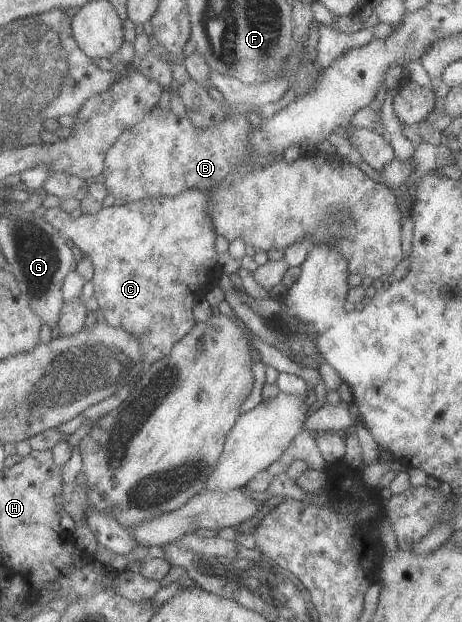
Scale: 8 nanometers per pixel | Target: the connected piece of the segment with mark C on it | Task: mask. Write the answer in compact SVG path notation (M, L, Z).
M189 190L177 197L156 197L102 208L94 215L82 213L77 219L72 219L70 213L59 208L45 212L45 217L58 227L60 233L92 261L95 268L94 297L99 303L99 311L111 327L123 328L140 337L140 359L146 367L169 357L175 346L194 330L198 323L195 307L205 300L210 286L216 285L224 273L218 263L219 253L216 253L217 233L213 217L209 215L210 198L205 190Z

